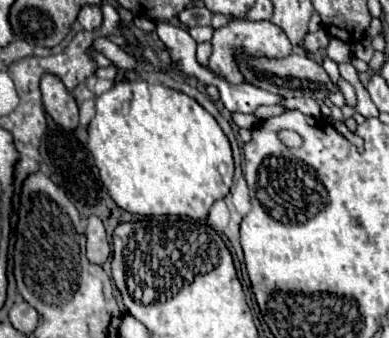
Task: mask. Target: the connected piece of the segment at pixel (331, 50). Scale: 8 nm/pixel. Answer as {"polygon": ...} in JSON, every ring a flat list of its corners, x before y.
{"polygon":[[331,38,326,48,327,56,340,64,341,62,351,63,351,47,347,42,343,42,338,38]]}

